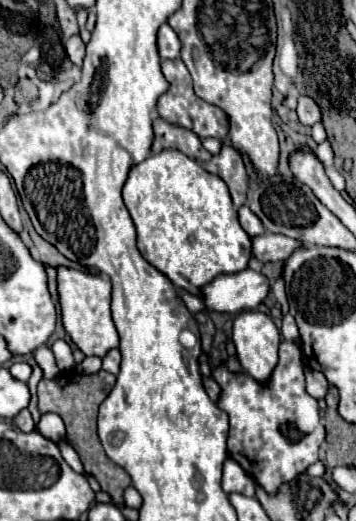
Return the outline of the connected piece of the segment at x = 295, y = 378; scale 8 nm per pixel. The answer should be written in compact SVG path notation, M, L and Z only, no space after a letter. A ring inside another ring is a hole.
M283 341L279 347L279 363L265 387L245 373L229 371L227 365L215 367L213 379L221 387L217 407L225 409L231 423L227 439L229 457L269 495L277 495L283 483L291 483L295 477L307 473L307 467L319 459L325 427L319 417L317 399L305 391L301 351L291 341ZM287 421L297 423L301 431L295 425L281 425Z

